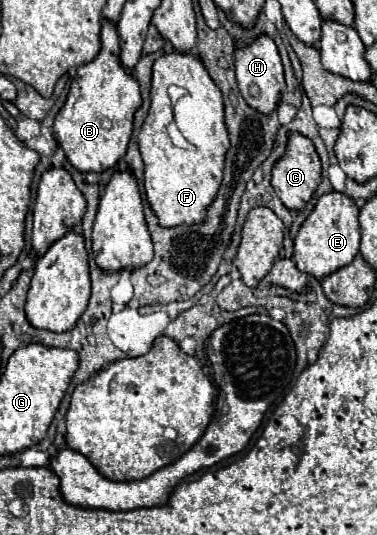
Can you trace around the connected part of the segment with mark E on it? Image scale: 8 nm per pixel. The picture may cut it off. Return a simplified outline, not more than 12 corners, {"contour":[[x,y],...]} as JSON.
{"contour":[[321,196],[295,238],[295,266],[323,280],[359,254],[359,208]]}

